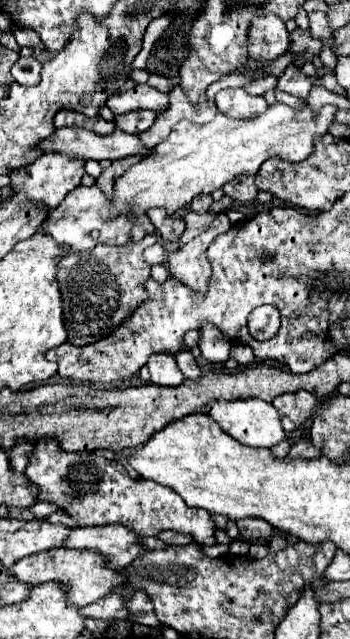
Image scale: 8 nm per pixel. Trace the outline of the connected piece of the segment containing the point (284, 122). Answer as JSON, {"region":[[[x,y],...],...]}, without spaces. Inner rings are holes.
{"region":[[[276,102],[264,114],[250,120],[232,120],[222,114],[216,114],[208,124],[182,120],[164,142],[154,146],[154,150],[142,158],[142,162],[114,180],[112,196],[106,196],[98,184],[76,186],[60,206],[46,208],[48,216],[42,222],[42,230],[62,246],[68,246],[68,252],[90,250],[96,244],[122,246],[126,244],[126,234],[134,226],[152,228],[146,214],[150,208],[166,208],[166,212],[176,214],[180,208],[188,206],[194,196],[212,194],[216,188],[234,180],[240,172],[256,174],[262,162],[272,156],[286,162],[304,160],[314,148],[314,136],[326,134],[334,120],[334,112],[334,106],[324,106],[320,116],[314,118],[308,106],[296,112],[290,106]],[[128,212],[136,216],[134,222],[128,220]]]}

